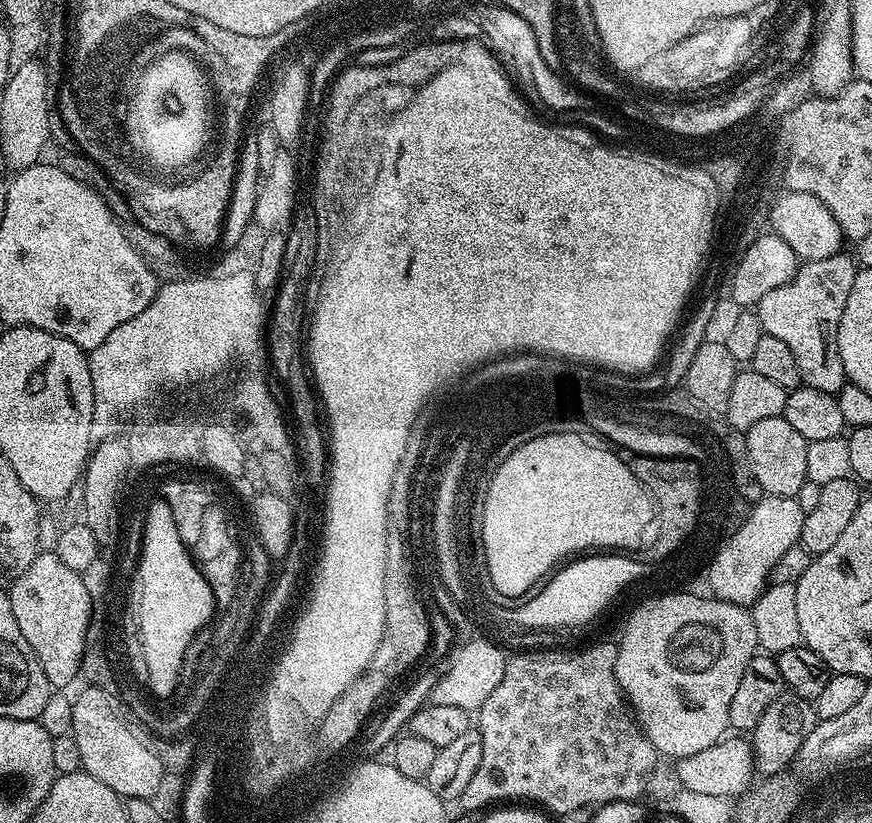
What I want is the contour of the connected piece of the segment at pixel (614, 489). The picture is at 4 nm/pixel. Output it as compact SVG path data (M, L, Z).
M549 431L547 435L538 436L532 441L527 441L524 445L518 446L516 450L500 466L490 482L489 493L486 494L484 517L482 518L481 541L484 544L485 564L488 567L489 580L496 580L503 592L520 593L522 589L528 588L540 572L548 572L548 564L552 560L564 556L564 552L572 552L572 548L581 548L584 544L633 544L636 536L640 536L640 528L648 525L647 512L649 503L644 500L648 495L647 489L640 484L638 478L634 476L629 468L627 459L615 456L608 448L599 448L596 444L591 444L588 440L583 440L580 436L575 436L572 432Z

